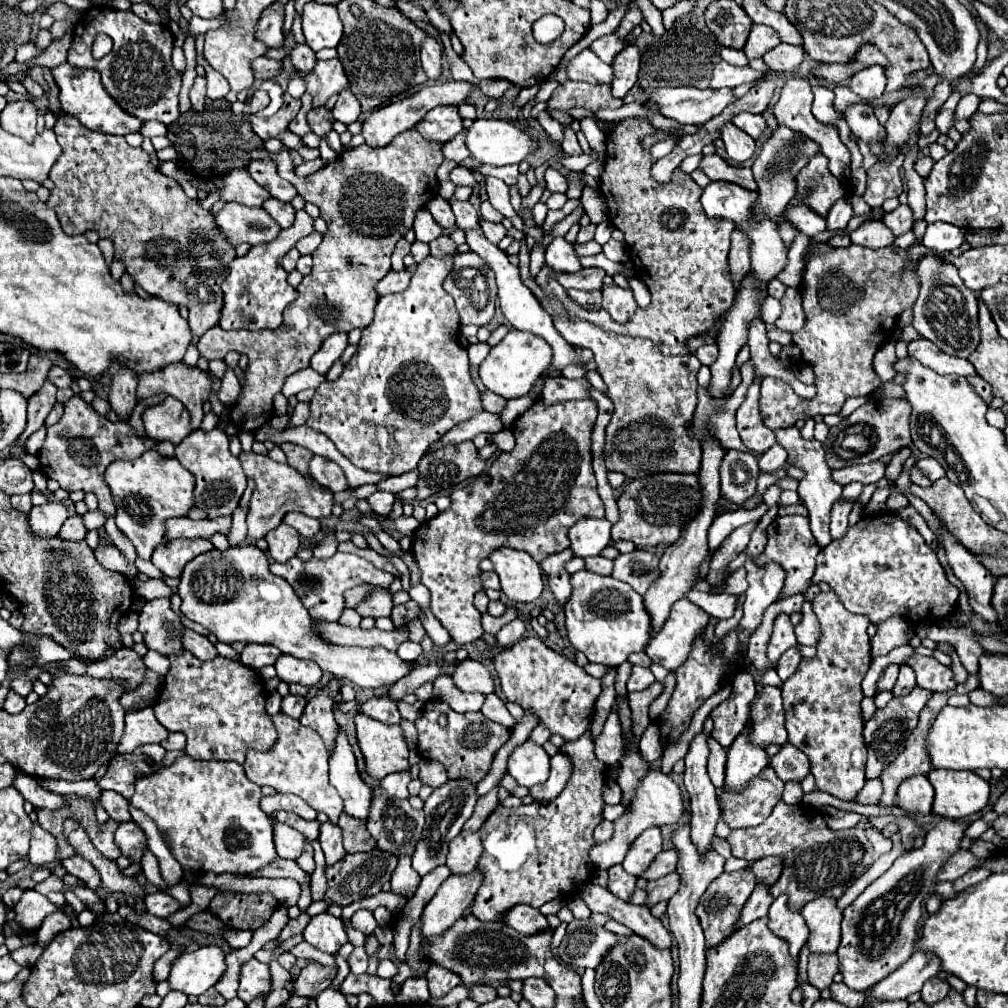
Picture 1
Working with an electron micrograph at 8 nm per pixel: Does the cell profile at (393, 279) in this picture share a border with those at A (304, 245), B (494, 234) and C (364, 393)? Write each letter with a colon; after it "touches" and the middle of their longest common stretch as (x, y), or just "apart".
A: apart
B: apart
C: touches (402, 290)

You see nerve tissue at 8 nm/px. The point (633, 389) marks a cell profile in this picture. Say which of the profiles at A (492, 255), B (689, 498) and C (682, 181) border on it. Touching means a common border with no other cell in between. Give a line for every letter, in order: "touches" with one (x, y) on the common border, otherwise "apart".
A: touches (550, 316)
B: touches (664, 472)
C: touches (638, 337)

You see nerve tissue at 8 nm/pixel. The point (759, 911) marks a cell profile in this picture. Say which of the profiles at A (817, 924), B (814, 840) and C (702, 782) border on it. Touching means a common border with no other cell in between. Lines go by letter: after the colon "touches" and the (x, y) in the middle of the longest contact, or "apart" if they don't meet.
A: apart
B: touches (770, 892)
C: apart

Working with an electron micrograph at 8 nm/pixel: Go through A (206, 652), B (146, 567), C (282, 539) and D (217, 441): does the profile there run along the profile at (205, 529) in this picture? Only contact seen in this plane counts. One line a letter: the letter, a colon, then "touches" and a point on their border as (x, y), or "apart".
A: apart
B: apart
C: apart
D: touches (219, 517)

